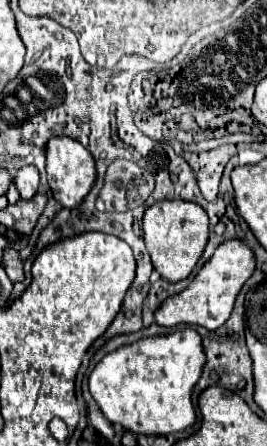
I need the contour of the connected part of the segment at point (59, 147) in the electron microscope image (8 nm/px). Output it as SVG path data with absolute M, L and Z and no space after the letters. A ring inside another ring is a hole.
M53 137L47 143L47 181L55 201L59 201L63 207L75 209L91 191L95 179L97 179L95 161L79 141L71 141L71 137Z

